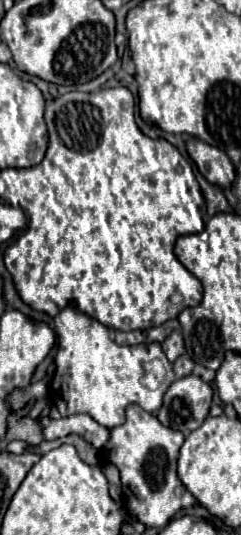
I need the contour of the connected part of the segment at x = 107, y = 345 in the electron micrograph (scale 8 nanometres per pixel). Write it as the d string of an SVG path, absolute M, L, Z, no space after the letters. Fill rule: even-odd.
M73 306L61 310L53 322L59 348L55 356L55 376L49 388L49 398L63 418L89 414L101 426L115 428L125 422L125 408L129 404L139 404L147 412L157 412L161 408L163 394L175 382L175 374L159 344L117 346L111 340L107 326L99 324L87 314L77 312ZM151 360L161 360L165 368L165 378L153 386L149 384L149 372L145 370Z

